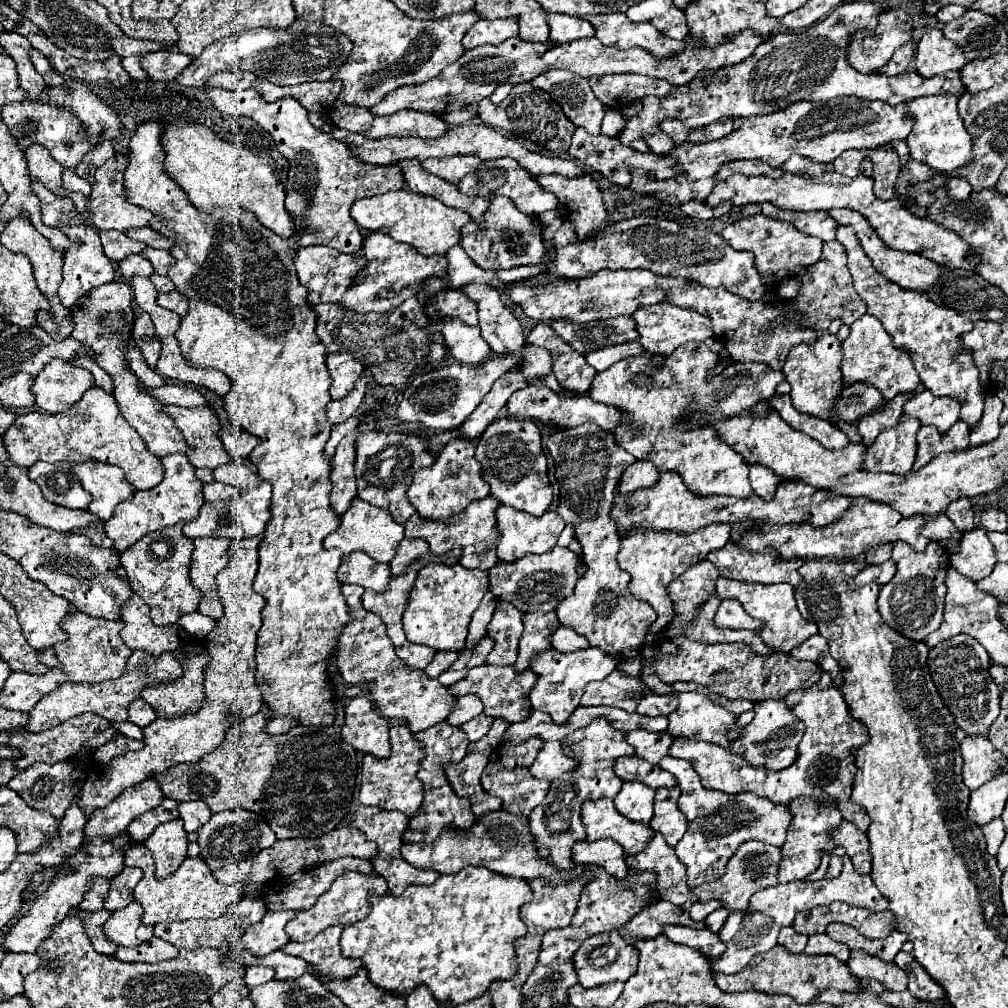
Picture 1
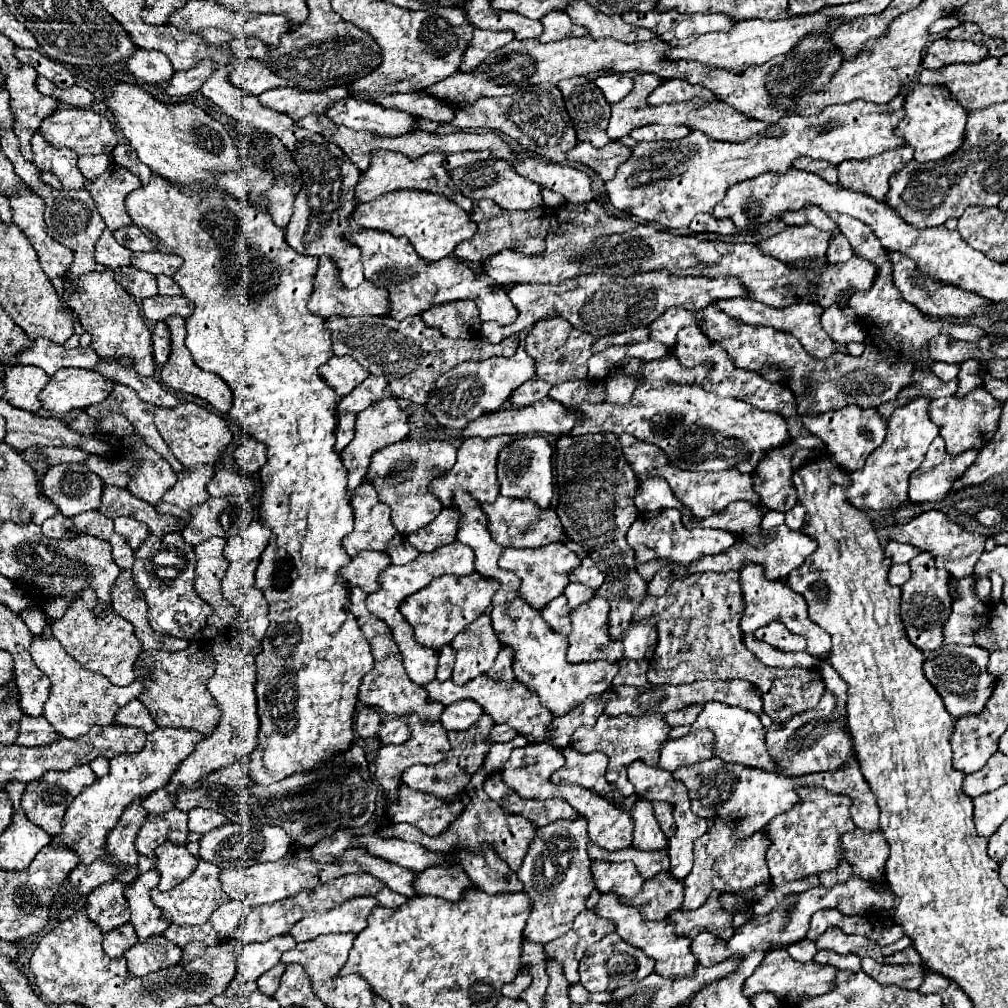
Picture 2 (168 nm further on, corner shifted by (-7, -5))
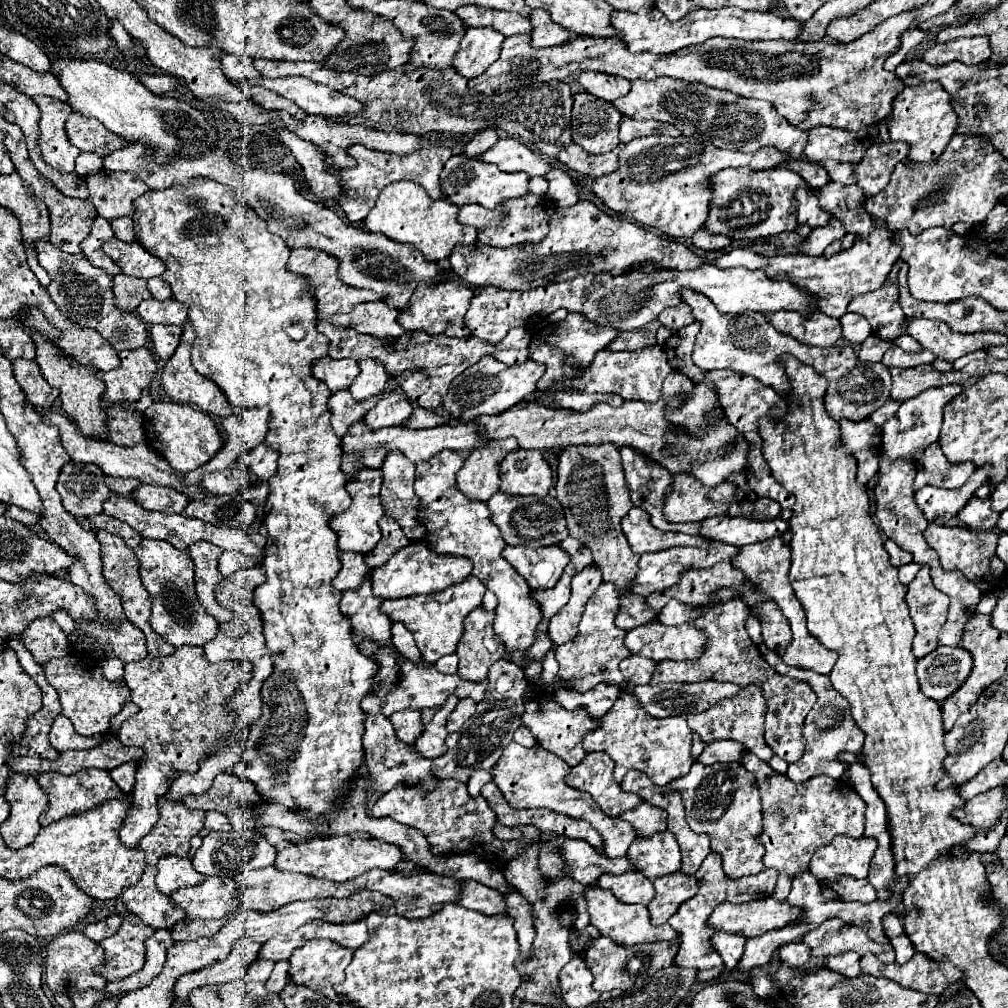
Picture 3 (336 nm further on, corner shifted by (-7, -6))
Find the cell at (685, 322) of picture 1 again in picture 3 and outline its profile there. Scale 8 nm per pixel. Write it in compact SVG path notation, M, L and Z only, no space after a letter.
M683 302L683 304L677 304L677 306L673 306L673 308L665 308L665 310L661 312L659 320L661 320L661 324L663 324L665 328L671 328L673 332L677 332L677 330L681 330L683 326L687 326L687 324L693 322L693 314L691 314L691 308Z

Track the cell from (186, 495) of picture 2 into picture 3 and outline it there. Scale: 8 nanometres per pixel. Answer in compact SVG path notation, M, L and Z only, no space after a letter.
M267 406L245 410L243 414L225 416L223 424L221 424L223 432L225 432L225 446L205 466L185 474L185 480L189 480L189 484L199 484L201 476L205 472L217 472L217 470L229 468L235 460L239 460L239 456L253 450L255 446L259 446L265 440L267 432L269 432L267 420L269 420Z

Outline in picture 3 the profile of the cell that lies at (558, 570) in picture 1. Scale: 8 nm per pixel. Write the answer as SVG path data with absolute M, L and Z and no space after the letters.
M557 544L547 548L507 546L501 556L527 580L531 588L553 588L569 562Z

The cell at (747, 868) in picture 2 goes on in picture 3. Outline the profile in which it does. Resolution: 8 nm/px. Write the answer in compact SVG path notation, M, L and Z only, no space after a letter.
M709 854L701 868L697 870L697 880L699 880L699 892L697 896L693 896L691 900L687 900L679 912L675 912L669 920L669 926L673 930L679 932L681 936L681 946L679 946L679 954L677 954L677 960L675 964L681 966L681 968L695 968L697 970L697 978L695 982L699 984L709 984L713 980L717 980L723 970L725 970L725 964L723 964L723 958L717 954L717 950L711 946L711 936L717 932L715 928L711 928L707 922L709 922L709 916L713 914L713 910L721 904L721 902L733 902L733 904L743 904L743 902L751 902L751 900L763 900L763 898L769 898L773 894L773 888L777 884L777 872L759 872L757 876L747 876L747 878L741 878L741 880L729 880L729 876L725 876L723 868L721 868L721 856L717 854Z

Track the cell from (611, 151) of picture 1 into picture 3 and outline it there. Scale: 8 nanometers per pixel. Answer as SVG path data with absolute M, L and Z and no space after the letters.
M579 144L565 146L557 154L557 160L563 166L567 166L569 170L575 170L575 172L585 174L585 176L591 176L591 178L607 176L607 174L611 174L611 172L617 170L617 154L615 152L593 156L593 154L585 152Z

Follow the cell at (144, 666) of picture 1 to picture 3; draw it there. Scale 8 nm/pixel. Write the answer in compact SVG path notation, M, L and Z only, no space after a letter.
M67 654L65 658L49 660L43 664L47 682L57 690L61 700L61 714L73 722L73 728L81 736L99 736L109 732L109 720L121 712L125 700L129 700L129 688L125 684L109 684L101 676L101 668L95 664L85 664L77 656Z

